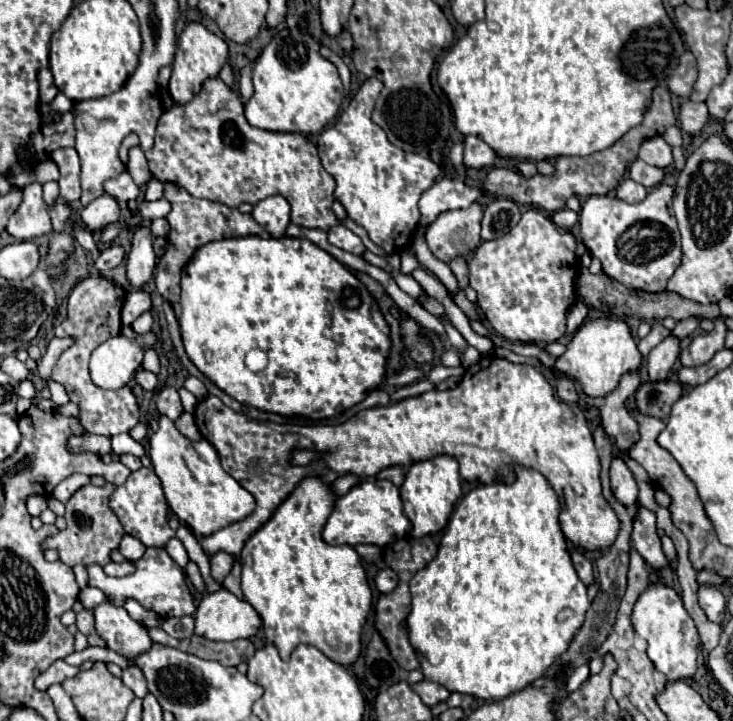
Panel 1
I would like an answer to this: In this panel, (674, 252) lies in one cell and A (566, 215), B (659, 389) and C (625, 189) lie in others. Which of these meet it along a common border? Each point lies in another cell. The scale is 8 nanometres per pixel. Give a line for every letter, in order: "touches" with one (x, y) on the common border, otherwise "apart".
A: touches (577, 220)
B: apart
C: touches (629, 202)

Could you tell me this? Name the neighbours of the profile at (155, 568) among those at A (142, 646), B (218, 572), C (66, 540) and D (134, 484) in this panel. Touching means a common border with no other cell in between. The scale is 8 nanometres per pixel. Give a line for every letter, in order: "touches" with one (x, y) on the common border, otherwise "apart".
A: touches (114, 604)
B: apart
C: touches (93, 564)
D: touches (155, 546)

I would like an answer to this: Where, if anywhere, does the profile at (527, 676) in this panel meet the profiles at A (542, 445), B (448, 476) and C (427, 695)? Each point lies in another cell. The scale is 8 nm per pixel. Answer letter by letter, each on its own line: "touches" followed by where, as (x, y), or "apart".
A: touches (534, 470)
B: touches (452, 512)
C: touches (438, 683)

